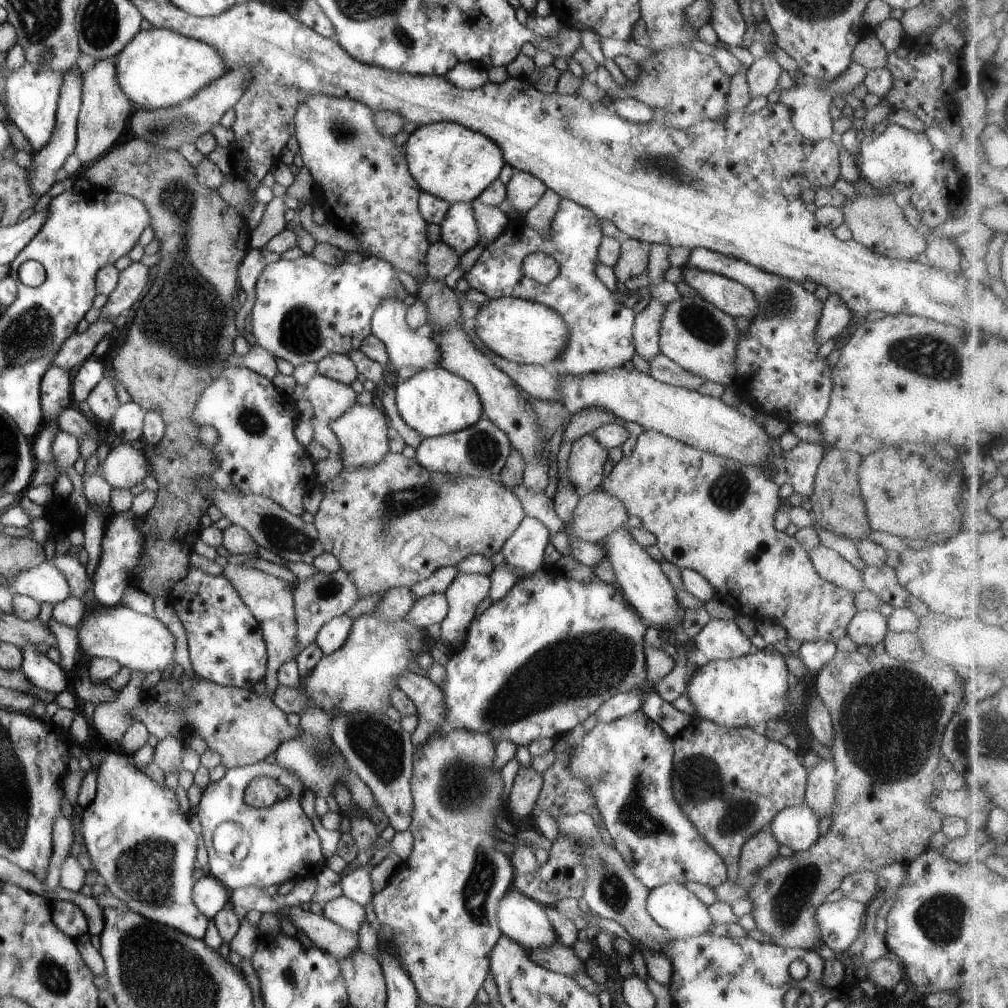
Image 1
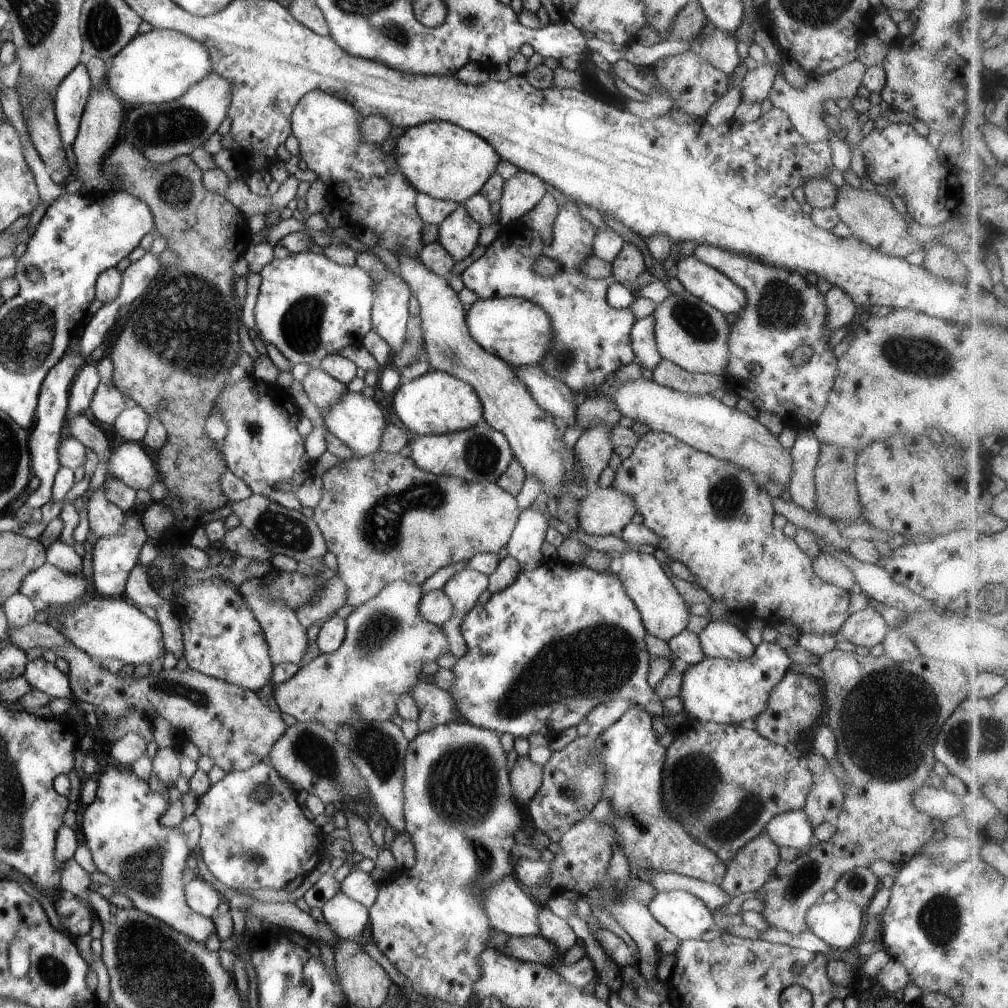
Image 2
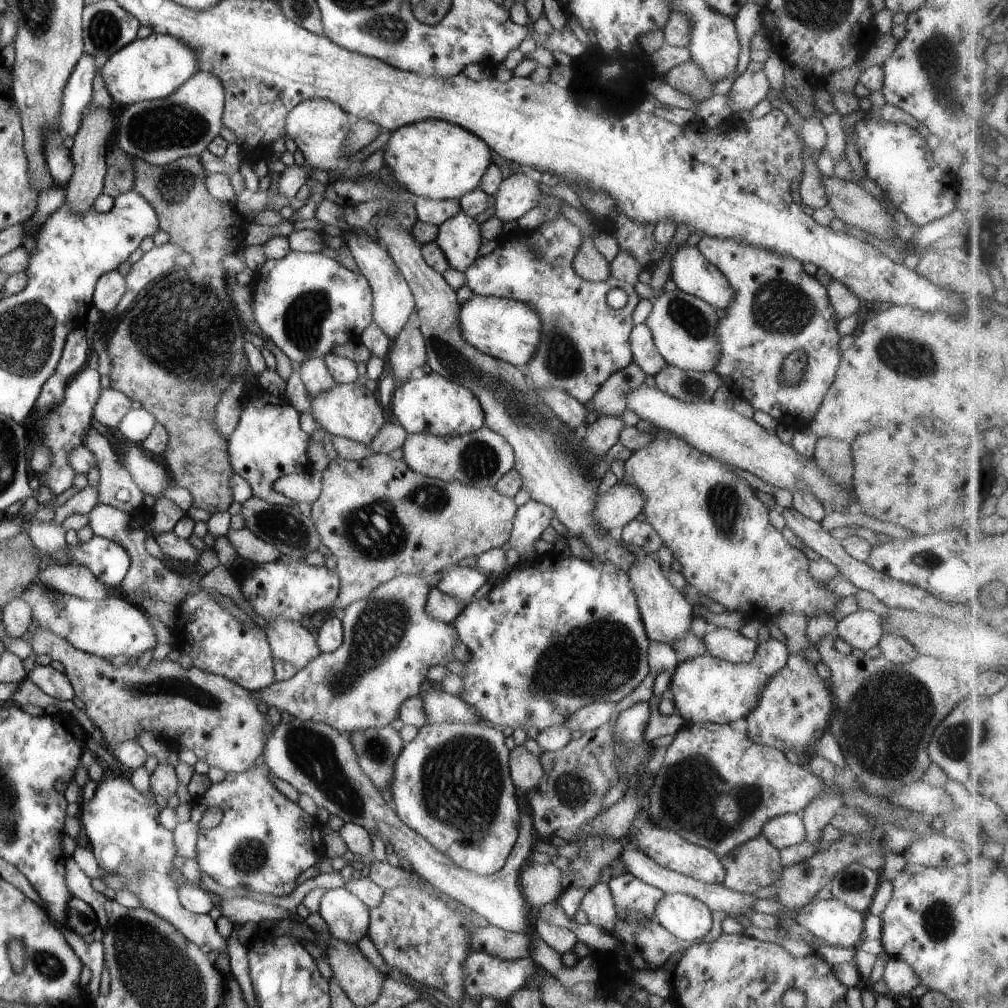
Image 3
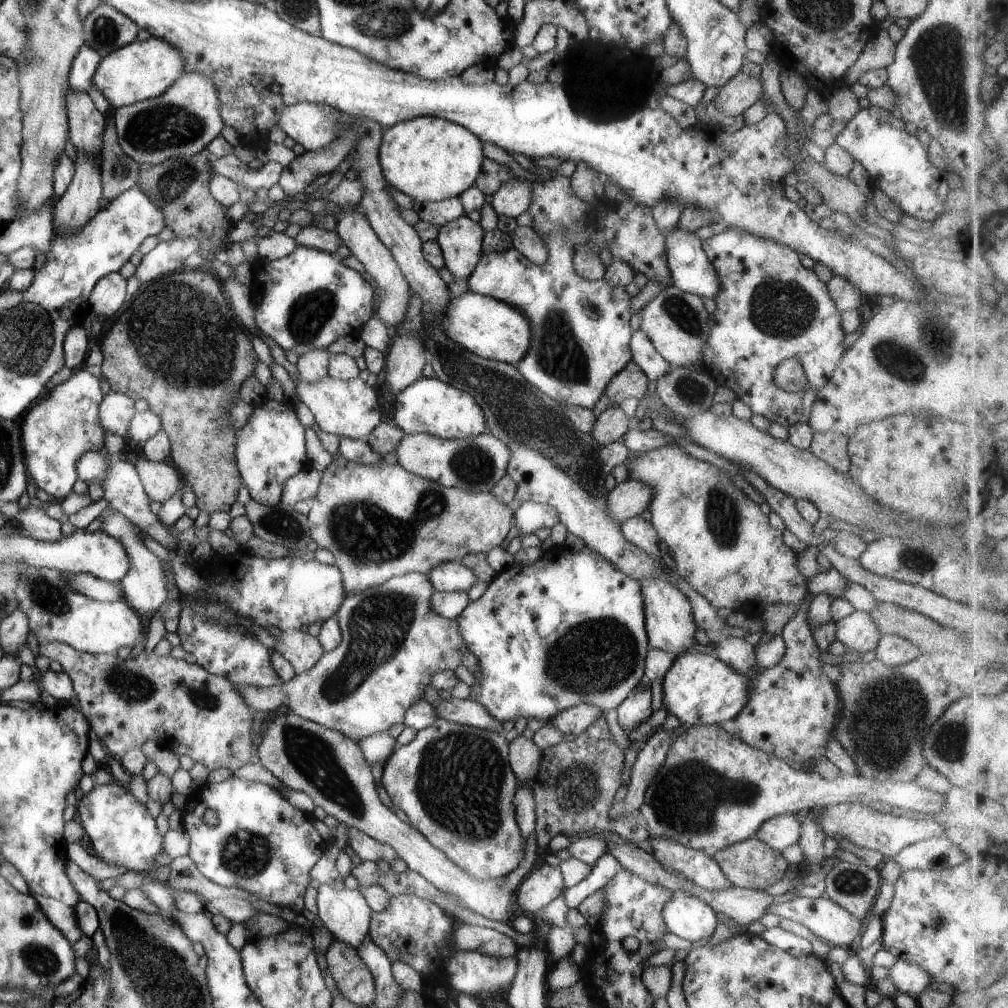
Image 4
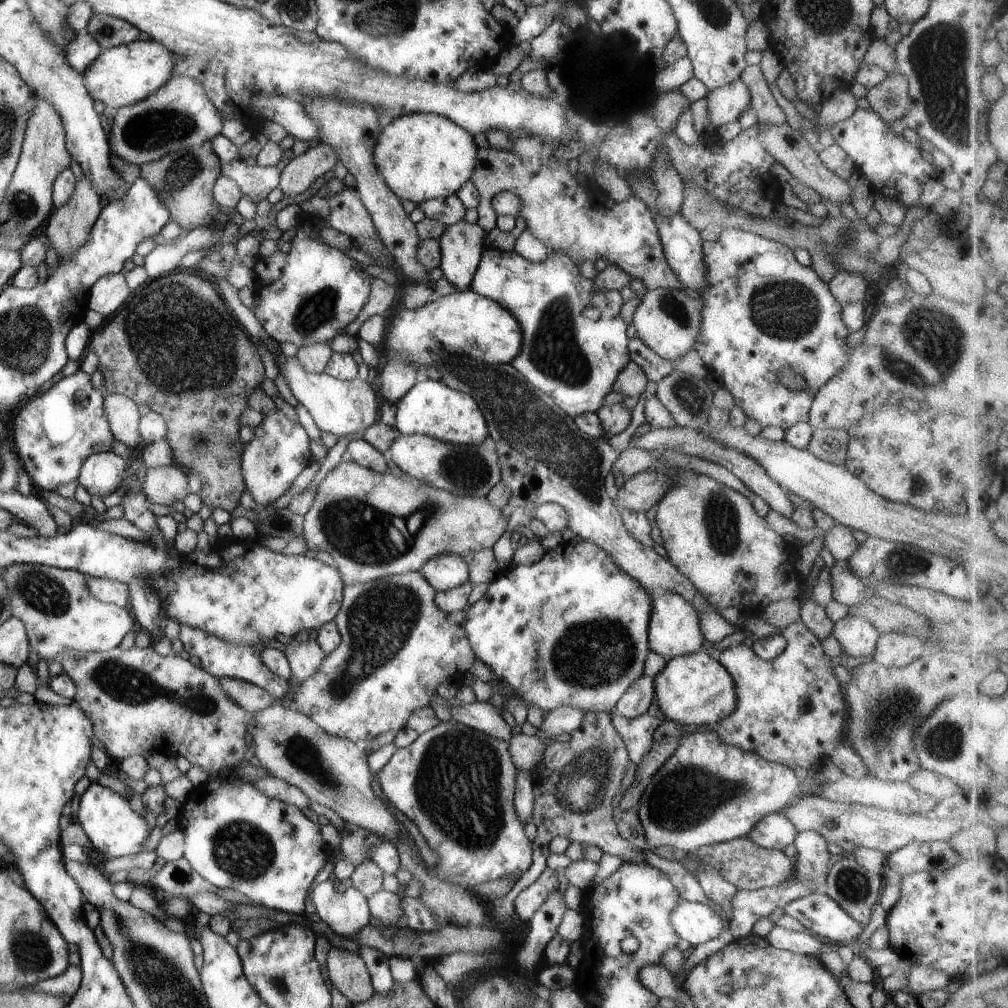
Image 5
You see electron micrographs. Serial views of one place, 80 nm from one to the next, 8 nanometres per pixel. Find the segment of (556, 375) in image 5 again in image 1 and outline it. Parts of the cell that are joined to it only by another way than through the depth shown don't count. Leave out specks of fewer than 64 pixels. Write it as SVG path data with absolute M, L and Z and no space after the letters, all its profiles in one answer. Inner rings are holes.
M561 199L557 215L553 218L548 232L549 234L544 237L537 230L526 226L521 216L515 219L510 218L501 234L485 247L472 268L462 277L468 282L469 288L483 292L490 299L502 297L526 299L551 308L565 320L571 332L571 338L567 340L563 351L552 360L558 370L558 376L583 377L585 374L623 367L636 354L632 336L636 314L631 308L617 303L613 292L596 276L595 268L600 263L597 255L598 247L603 237L599 218L590 209L584 208L576 201ZM534 253L544 253L558 261L559 273L552 282L543 285L524 274L521 269L523 260Z

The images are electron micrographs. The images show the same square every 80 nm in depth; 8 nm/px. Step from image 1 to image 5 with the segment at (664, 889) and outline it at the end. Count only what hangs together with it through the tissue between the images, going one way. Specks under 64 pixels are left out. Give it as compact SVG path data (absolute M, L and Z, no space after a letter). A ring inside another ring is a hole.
M681 900L675 907L671 921L678 936L691 946L718 938L727 926L727 922L724 922L712 907L687 900Z

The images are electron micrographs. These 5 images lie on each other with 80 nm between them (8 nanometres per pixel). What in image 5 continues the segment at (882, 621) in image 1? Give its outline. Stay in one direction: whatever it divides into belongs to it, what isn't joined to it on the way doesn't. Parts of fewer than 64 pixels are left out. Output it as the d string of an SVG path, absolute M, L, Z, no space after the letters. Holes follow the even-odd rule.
M846 615L834 623L831 635L840 643L847 656L872 656L880 631L866 619Z

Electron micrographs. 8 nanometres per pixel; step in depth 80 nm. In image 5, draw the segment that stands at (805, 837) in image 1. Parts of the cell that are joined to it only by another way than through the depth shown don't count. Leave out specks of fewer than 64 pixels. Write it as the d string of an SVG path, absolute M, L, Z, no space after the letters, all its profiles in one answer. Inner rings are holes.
M773 812L758 821L746 838L765 849L784 850L797 834L796 827L782 813Z

